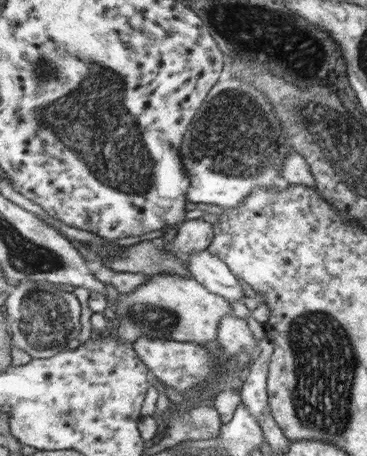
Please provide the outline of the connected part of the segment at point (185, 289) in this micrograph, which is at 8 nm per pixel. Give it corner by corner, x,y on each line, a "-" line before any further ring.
159,273
151,275
133,291
118,295
113,312
119,322
116,334
121,340
132,342
136,337
150,337
204,345
216,339
220,321
230,315
231,310
226,299
210,293
193,277

